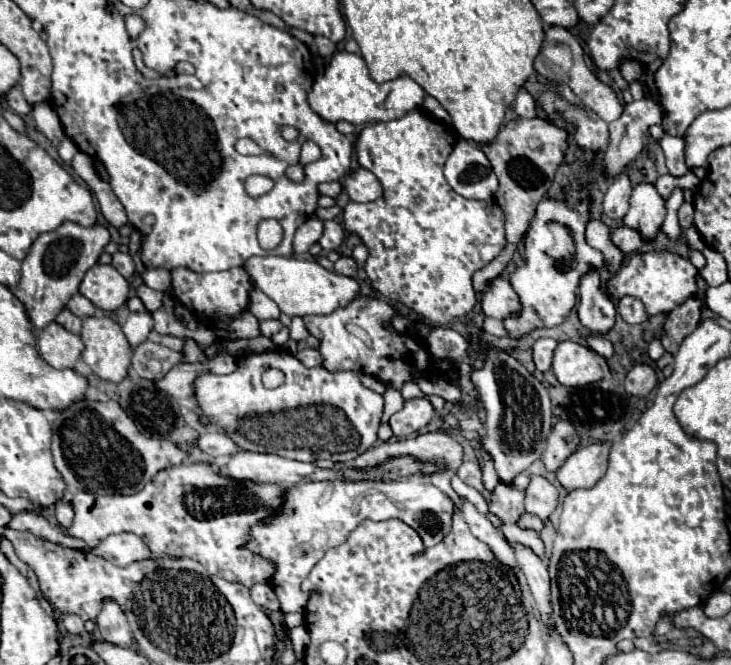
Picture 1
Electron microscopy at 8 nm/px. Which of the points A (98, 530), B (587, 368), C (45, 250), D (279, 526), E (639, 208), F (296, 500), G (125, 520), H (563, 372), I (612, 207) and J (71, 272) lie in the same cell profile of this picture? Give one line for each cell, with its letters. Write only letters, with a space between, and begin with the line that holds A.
A G
B H
C J
D F
E
I

